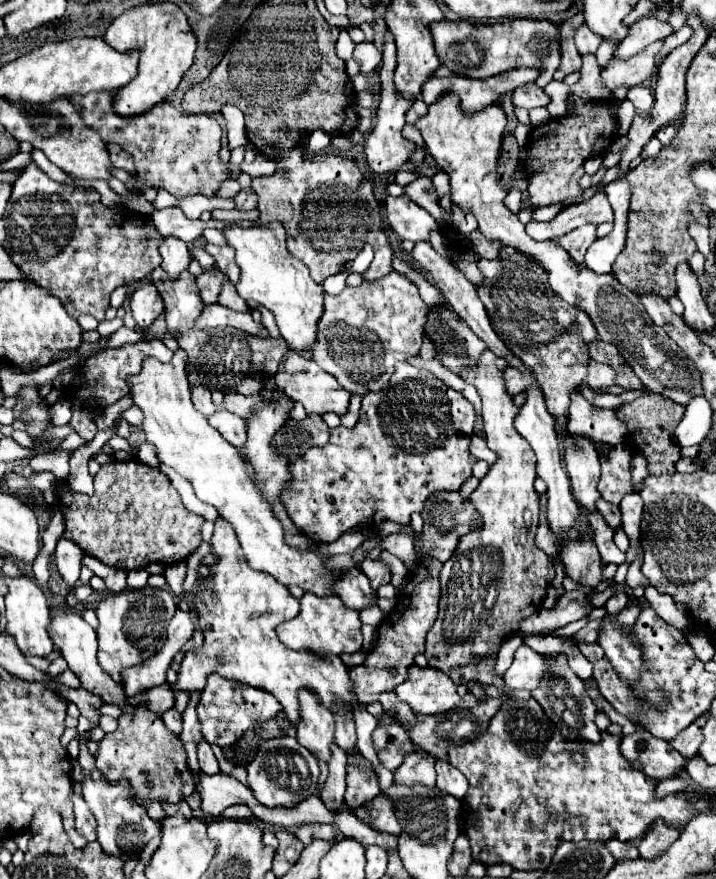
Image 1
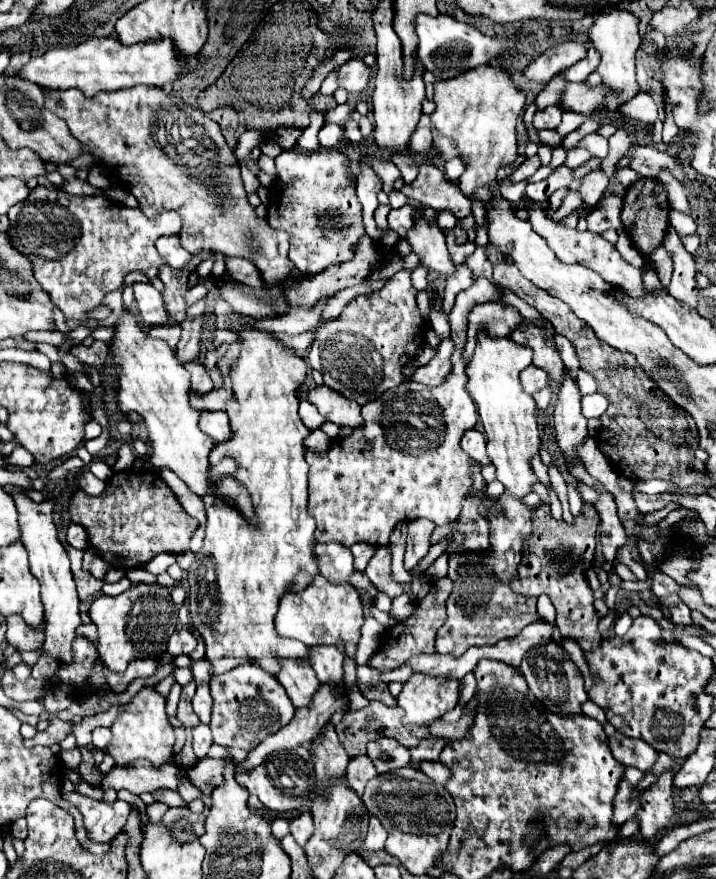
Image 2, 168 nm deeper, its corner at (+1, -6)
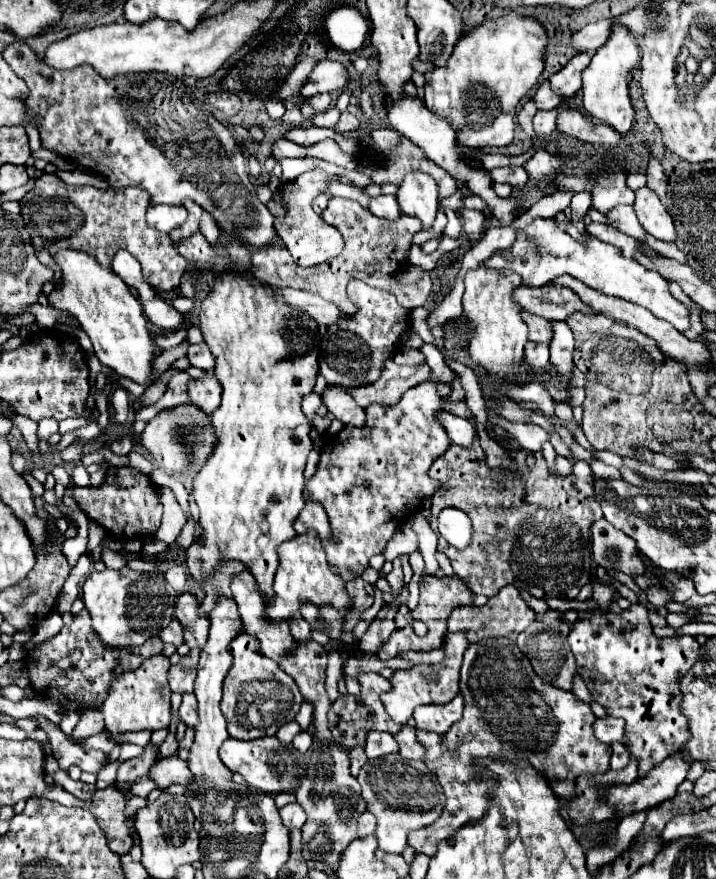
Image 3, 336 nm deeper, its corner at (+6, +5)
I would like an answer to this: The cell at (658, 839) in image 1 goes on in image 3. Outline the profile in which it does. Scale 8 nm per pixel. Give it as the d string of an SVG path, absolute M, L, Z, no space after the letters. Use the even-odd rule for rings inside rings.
M632 604L620 614L600 612L576 620L568 642L578 664L578 674L584 678L592 698L610 716L626 720L624 746L630 758L638 762L638 774L648 774L664 758L676 754L688 740L688 722L680 714L680 678L700 656L696 638L654 636L646 606Z

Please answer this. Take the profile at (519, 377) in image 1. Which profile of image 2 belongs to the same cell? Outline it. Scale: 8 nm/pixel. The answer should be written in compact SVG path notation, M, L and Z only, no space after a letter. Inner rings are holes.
M529 365L525 371L521 371L521 387L525 393L535 395L537 391L541 391L547 385L549 375L543 369L537 369L535 365Z

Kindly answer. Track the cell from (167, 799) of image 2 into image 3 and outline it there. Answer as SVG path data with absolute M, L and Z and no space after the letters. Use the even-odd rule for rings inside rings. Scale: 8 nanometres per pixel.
M142 776L142 778L136 778L132 784L128 784L128 786L118 786L118 782L114 782L114 786L120 790L120 792L130 792L130 794L134 794L134 796L142 796L142 798L146 798L152 790L154 790L154 782L148 778L148 776Z

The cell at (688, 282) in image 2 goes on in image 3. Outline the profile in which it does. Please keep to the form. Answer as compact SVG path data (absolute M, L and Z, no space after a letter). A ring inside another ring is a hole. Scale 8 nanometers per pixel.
M648 186L636 190L634 212L636 212L642 228L646 232L650 232L654 238L666 240L666 242L676 240L672 216L666 212L666 208L660 202L660 198L656 196L656 192L652 192Z

